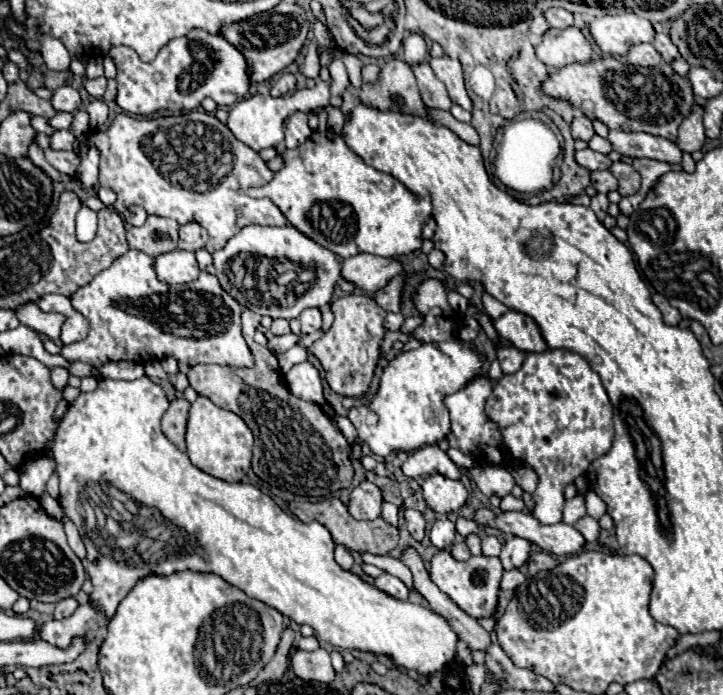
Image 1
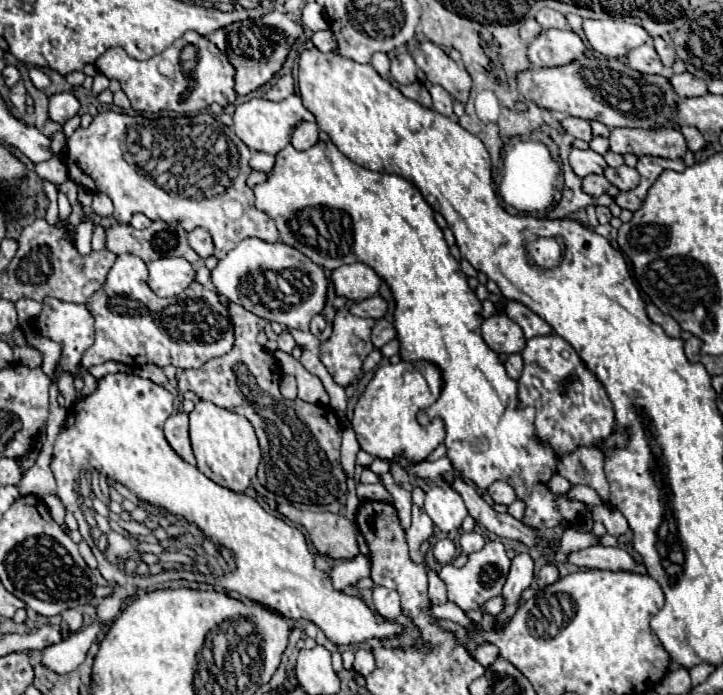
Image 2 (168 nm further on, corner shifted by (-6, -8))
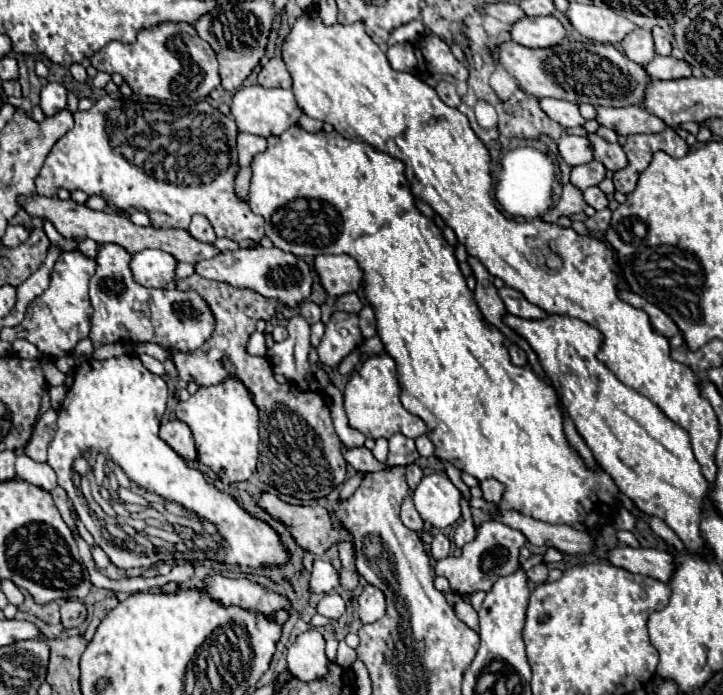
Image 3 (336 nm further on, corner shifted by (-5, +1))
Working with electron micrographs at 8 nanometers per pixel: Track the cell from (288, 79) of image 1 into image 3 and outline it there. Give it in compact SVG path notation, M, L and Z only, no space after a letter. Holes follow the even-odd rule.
M279 55L273 57L267 65L263 65L263 69L259 73L259 85L263 85L263 87L291 89L293 81L291 81L289 69L285 67L285 61Z

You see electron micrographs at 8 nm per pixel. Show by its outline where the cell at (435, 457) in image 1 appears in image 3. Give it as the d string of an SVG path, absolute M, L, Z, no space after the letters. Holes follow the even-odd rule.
M493 511L491 517L501 519L501 523L521 531L527 537L527 541L537 547L555 547L561 553L583 555L583 553L589 553L595 545L591 535L587 535L585 531L577 531L569 525L551 525L551 523L521 515L517 511Z

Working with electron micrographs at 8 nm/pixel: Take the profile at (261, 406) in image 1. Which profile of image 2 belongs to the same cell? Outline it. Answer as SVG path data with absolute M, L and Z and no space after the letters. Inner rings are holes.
M222 298L222 302L228 306L228 314L230 320L234 324L234 348L220 356L220 358L212 358L208 360L200 370L194 372L178 372L178 388L180 392L194 392L198 398L202 400L210 400L216 406L228 408L236 414L246 416L254 430L256 436L260 440L260 450L262 450L262 462L258 466L258 480L260 484L270 490L276 496L284 496L286 500L290 500L292 504L330 504L338 498L342 498L346 494L346 476L340 464L340 420L334 414L334 410L326 408L326 406L318 406L318 404L310 404L304 400L286 400L280 390L280 364L274 360L272 354L268 354L258 342L256 336L258 332L264 328L266 320L260 316L254 316L252 312L248 312L246 308L242 308L240 304L234 304L226 298Z

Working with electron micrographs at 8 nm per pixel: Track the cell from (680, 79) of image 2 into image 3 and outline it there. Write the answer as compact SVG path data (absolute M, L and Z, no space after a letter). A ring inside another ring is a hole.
M655 55L655 59L645 67L645 71L653 79L685 79L691 77L691 65L687 61L677 61L673 57L661 57Z

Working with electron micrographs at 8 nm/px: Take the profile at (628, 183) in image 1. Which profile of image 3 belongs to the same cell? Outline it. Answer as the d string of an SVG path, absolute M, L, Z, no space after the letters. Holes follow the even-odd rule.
M587 135L587 137L593 143L595 161L603 163L607 171L613 171L615 173L621 167L627 167L629 165L629 159L627 159L627 155L625 155L625 151L621 149L619 143L607 143L607 141L603 141L597 135Z

